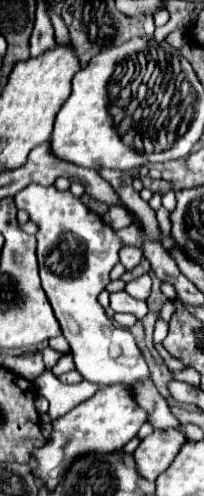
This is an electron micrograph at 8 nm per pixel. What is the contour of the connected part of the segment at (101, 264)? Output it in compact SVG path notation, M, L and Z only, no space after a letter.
M30 183L20 193L16 193L16 207L28 211L30 221L38 225L36 233L36 255L40 265L42 287L60 323L62 335L70 343L74 363L78 373L90 381L104 387L126 385L132 389L132 397L140 409L148 413L148 423L156 431L182 429L180 421L172 415L168 403L158 393L150 379L148 365L136 347L130 331L116 329L106 317L98 295L110 283L110 269L120 261L118 253L124 247L122 239L104 225L102 217L92 213L84 203L70 191L58 191L52 187L42 187Z

